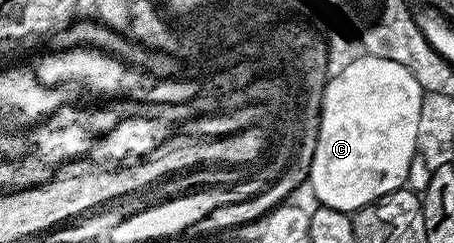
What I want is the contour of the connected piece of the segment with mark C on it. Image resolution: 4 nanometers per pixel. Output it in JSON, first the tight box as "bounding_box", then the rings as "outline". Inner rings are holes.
{"bounding_box":[307,53,422,212],"outline":[[[368,53],[365,58],[348,65],[343,72],[330,77],[322,96],[318,142],[307,181],[320,205],[352,212],[381,202],[406,185],[405,177],[413,166],[413,157],[417,158],[419,154],[416,137],[422,97],[419,80],[415,80],[409,66],[398,59],[385,59]]]}

